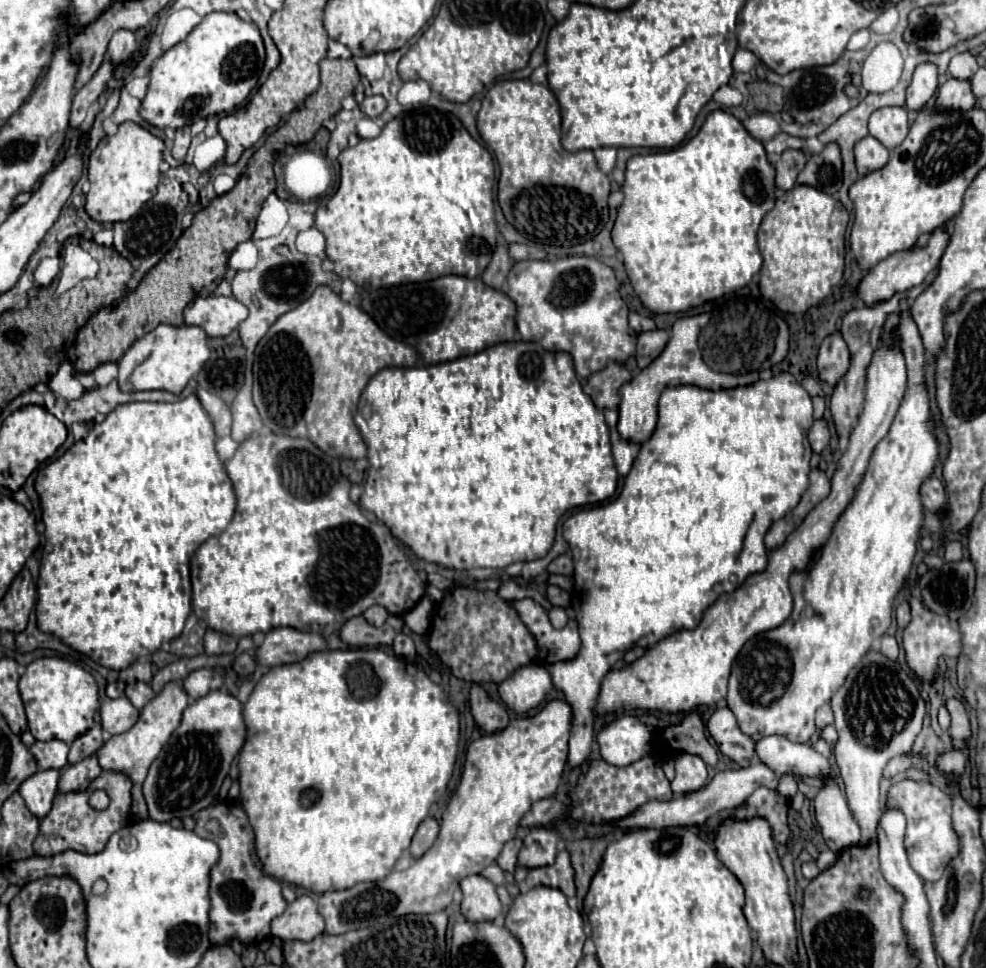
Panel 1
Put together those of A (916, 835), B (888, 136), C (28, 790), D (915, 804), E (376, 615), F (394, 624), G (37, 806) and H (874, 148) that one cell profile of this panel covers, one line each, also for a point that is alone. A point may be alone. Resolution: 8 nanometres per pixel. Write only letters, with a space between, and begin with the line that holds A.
A D
B
C G
E
F
H

